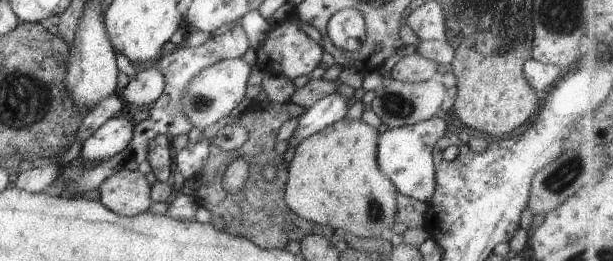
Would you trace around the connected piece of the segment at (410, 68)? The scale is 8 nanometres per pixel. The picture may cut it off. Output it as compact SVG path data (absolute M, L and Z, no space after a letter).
M417 52L410 55L402 54L401 59L390 69L392 80L400 82L424 82L437 78L438 64L419 55Z

